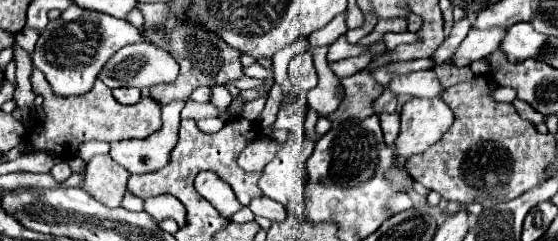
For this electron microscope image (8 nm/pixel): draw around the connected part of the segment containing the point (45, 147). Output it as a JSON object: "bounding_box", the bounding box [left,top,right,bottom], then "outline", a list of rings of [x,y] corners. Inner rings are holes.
{"bounding_box":[27,69,161,158],"outline":[[[39,69],[33,71],[31,83],[33,83],[33,93],[43,95],[41,109],[45,115],[43,127],[41,127],[41,123],[35,123],[27,135],[33,151],[37,151],[37,153],[54,153],[59,157],[66,158],[68,157],[69,145],[76,147],[77,154],[79,145],[85,141],[93,141],[93,139],[95,141],[123,141],[123,139],[135,139],[135,137],[149,137],[151,133],[155,133],[161,127],[161,107],[151,97],[143,97],[135,105],[122,105],[113,97],[113,91],[107,89],[107,85],[103,85],[103,81],[97,81],[95,87],[81,97],[57,97],[51,91],[51,85],[47,85],[47,79],[43,77],[43,73],[39,73]]]}

